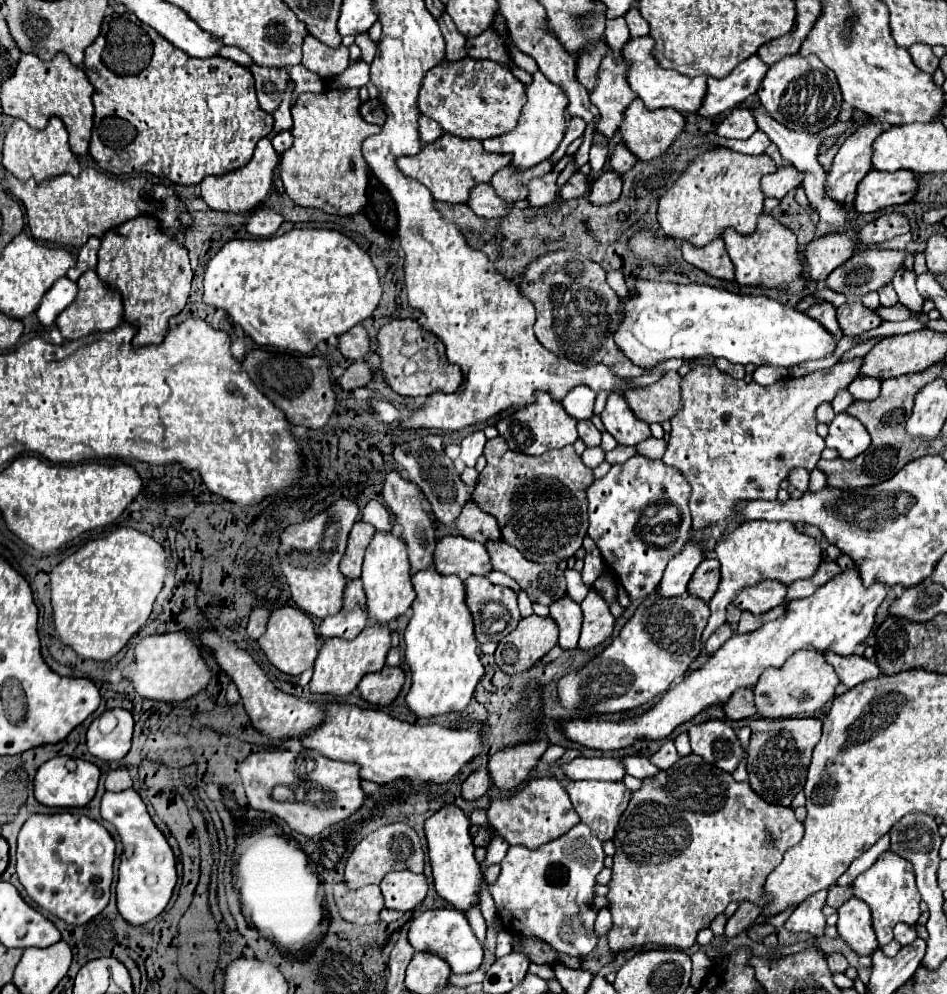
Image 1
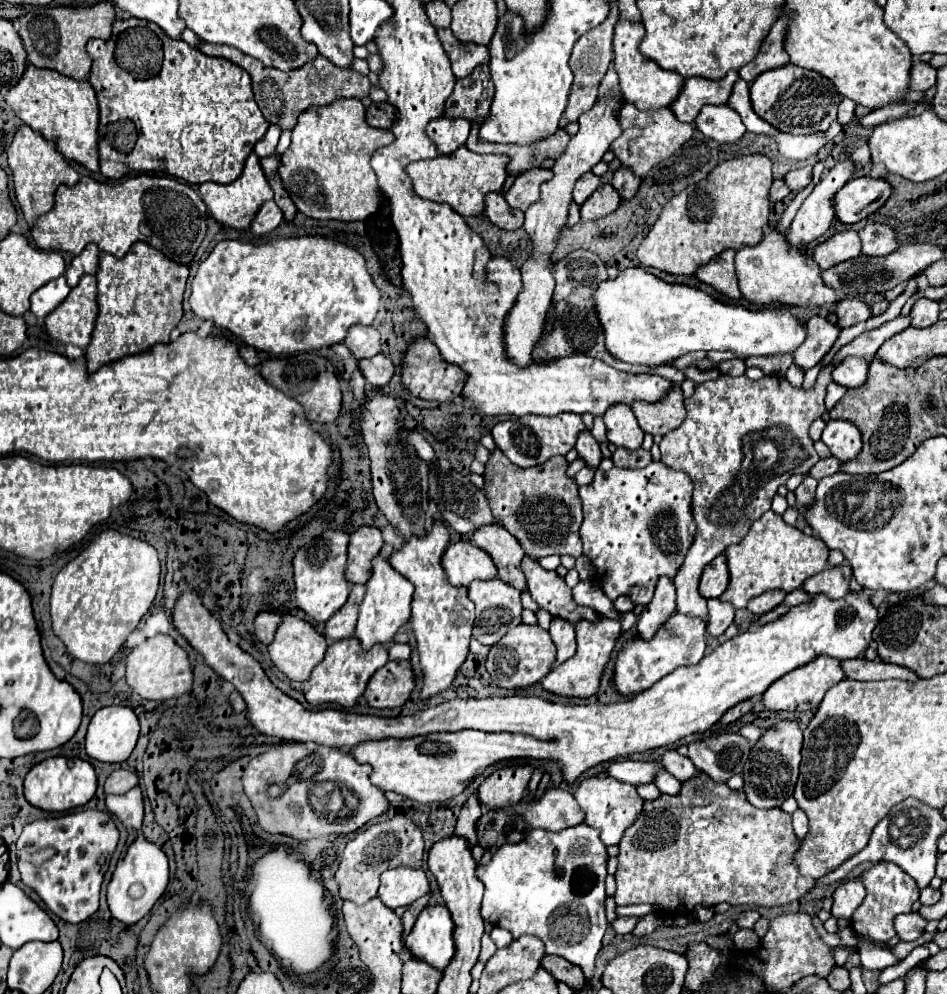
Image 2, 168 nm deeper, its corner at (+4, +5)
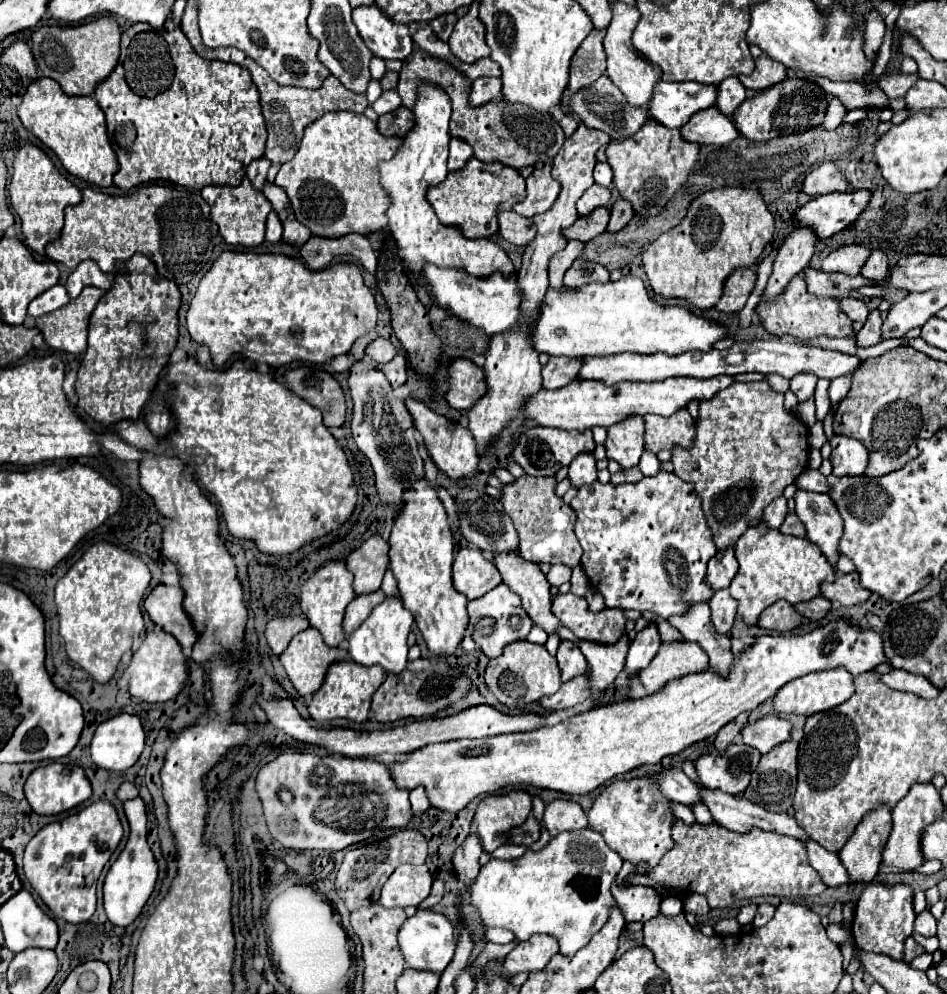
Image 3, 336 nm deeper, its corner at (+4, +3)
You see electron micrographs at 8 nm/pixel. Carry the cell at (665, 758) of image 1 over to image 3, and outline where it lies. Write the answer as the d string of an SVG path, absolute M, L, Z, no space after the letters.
M696 784L702 790L702 802L708 806L712 818L734 832L746 832L752 826L774 830L778 834L794 836L798 840L808 840L808 834L790 818L786 812L768 812L760 806L754 806L742 796L730 796L718 790L708 790L702 784Z

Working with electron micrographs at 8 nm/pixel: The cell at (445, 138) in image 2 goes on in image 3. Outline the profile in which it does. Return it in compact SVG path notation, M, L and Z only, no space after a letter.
M452 138L450 140L450 158L448 158L448 170L458 170L464 166L464 162L472 156L472 146L468 146L466 140L462 138Z

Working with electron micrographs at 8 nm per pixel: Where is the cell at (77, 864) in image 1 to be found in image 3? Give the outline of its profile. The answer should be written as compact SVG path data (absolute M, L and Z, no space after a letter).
M98 800L74 816L44 826L24 850L24 874L42 902L62 920L80 924L96 912L96 880L122 840L114 806Z

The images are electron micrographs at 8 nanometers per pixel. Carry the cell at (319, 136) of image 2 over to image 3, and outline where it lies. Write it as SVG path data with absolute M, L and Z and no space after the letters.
M348 110L328 112L322 118L314 120L308 128L304 128L304 138L300 142L296 156L280 166L280 172L274 182L286 190L296 218L306 228L310 228L314 236L340 238L350 232L370 234L386 228L388 224L388 216L386 216L388 196L378 182L380 180L378 164L382 160L390 160L396 154L400 142L402 140L396 136L382 136L376 130L376 122L368 120L364 114L356 114Z

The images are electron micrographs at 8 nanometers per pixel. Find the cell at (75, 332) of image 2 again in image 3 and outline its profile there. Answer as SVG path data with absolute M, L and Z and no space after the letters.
M86 286L78 298L68 302L68 306L62 306L48 316L40 316L36 328L42 332L46 344L56 350L82 354L86 350L90 314L102 294L100 288Z

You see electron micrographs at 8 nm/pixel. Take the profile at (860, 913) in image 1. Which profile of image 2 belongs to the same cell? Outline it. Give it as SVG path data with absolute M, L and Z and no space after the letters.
M860 878L854 880L846 880L842 882L836 892L832 894L834 898L834 906L832 906L832 916L834 918L852 918L854 910L860 906L860 902L864 900L866 890Z

